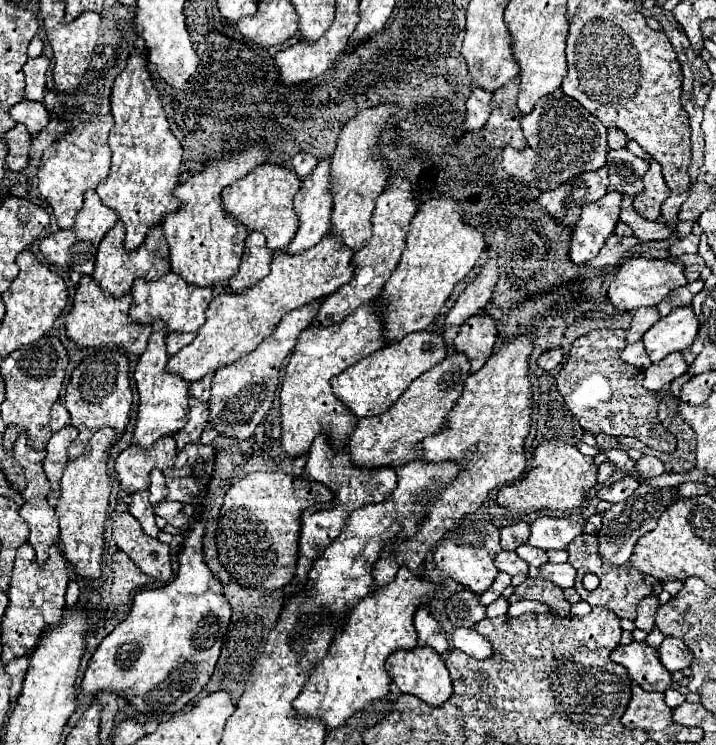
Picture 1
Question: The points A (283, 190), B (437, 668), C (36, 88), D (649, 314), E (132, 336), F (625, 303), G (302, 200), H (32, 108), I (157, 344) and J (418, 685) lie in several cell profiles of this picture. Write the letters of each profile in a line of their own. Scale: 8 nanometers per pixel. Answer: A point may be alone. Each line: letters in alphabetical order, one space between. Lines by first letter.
A
B J
C
D
E
F
G
H
I

